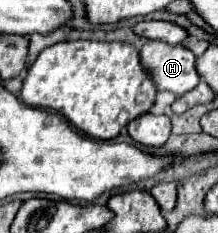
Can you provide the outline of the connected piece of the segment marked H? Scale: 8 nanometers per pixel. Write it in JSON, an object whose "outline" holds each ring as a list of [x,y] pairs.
{"outline":[[[147,40],[141,50],[141,64],[149,72],[157,90],[169,90],[177,96],[199,84],[195,54],[185,46],[171,46],[161,40]]]}

